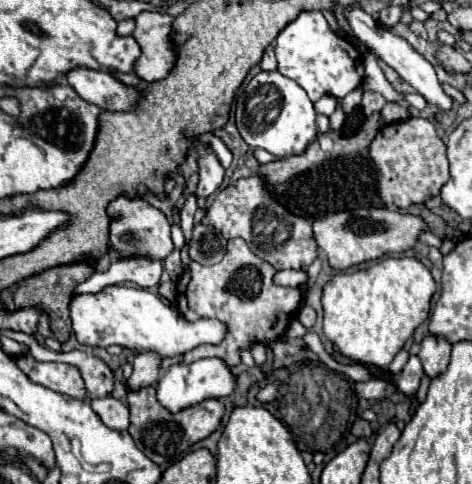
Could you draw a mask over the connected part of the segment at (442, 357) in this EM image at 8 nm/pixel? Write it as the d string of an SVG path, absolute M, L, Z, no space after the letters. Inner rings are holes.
M425 337L421 341L421 351L419 359L423 363L423 371L429 379L439 377L445 373L449 359L451 359L451 345L443 337Z

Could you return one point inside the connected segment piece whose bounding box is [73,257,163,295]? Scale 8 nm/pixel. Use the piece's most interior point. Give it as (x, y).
(146, 273)

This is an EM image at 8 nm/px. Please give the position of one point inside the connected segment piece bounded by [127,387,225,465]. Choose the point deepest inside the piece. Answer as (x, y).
(162, 436)

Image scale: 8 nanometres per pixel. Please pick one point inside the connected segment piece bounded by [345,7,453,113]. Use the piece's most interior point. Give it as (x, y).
(413, 68)

